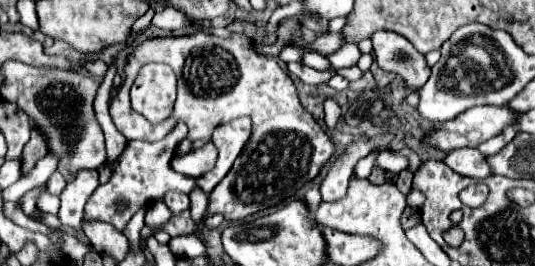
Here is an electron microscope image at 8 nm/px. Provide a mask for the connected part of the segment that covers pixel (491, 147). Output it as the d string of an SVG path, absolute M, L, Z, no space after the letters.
M507 125L499 135L495 135L495 137L491 137L491 139L487 139L481 147L477 147L485 157L487 155L493 155L493 153L497 153L497 151L501 151L509 141L511 141L511 137L515 135L517 131L515 131L515 127L511 127L511 125Z

